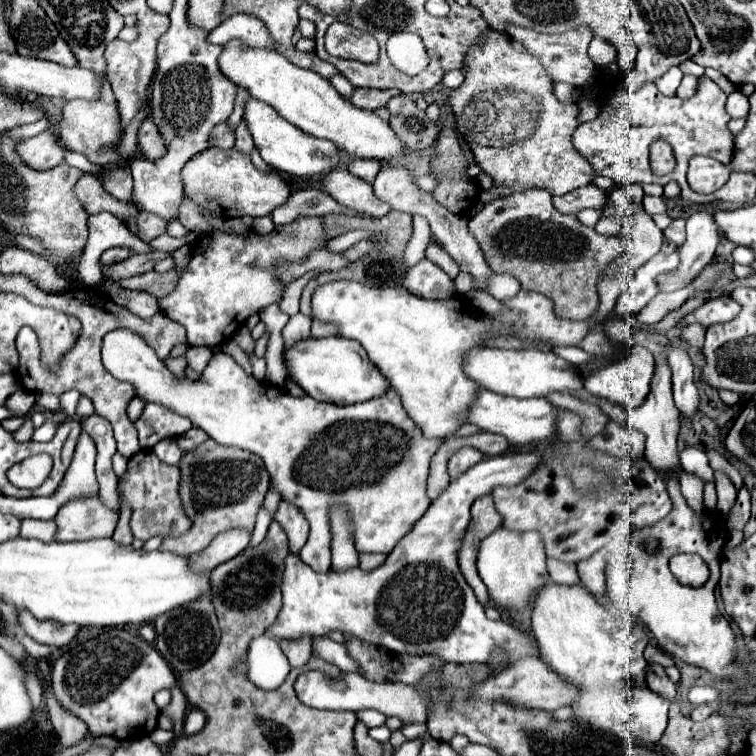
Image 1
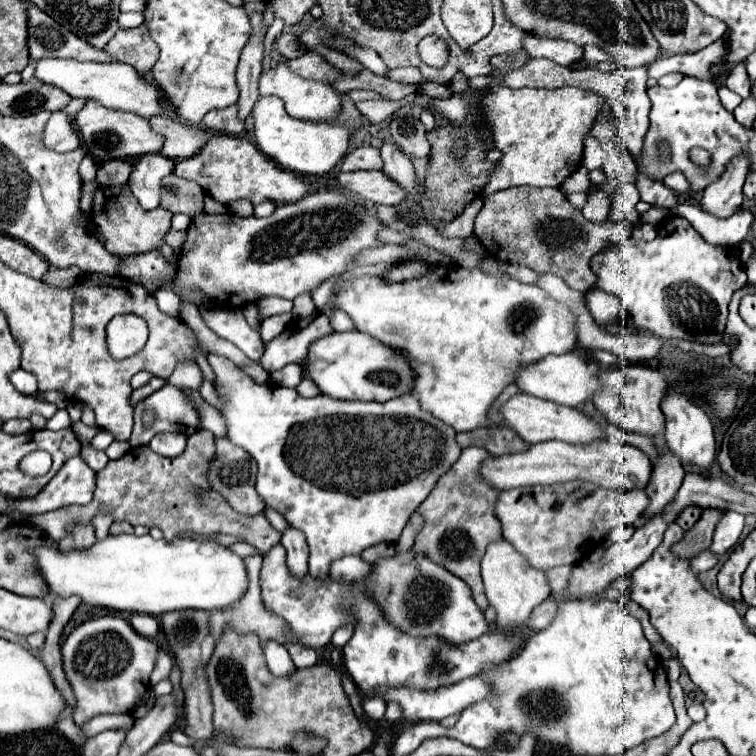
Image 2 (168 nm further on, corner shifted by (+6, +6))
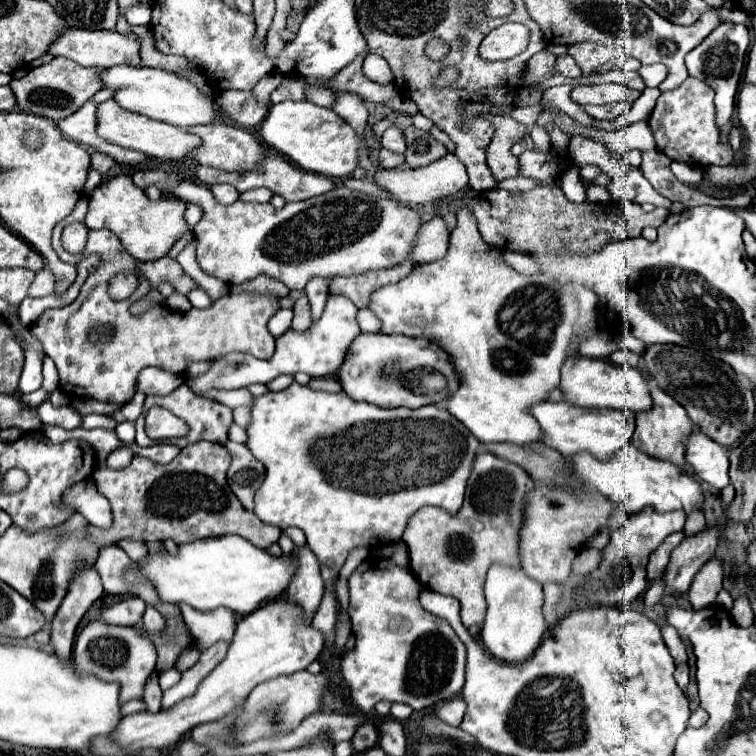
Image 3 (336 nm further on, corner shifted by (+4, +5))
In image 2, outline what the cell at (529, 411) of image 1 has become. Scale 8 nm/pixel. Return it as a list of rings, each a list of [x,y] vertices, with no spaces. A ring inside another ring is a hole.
[[[515,394],[513,398],[509,398],[501,406],[501,416],[503,416],[503,424],[507,428],[511,428],[527,444],[537,444],[537,442],[545,442],[545,440],[587,444],[589,440],[597,440],[597,438],[605,436],[605,432],[577,408],[569,408],[569,406],[557,404],[553,400],[541,400],[541,398],[529,396],[529,394]]]

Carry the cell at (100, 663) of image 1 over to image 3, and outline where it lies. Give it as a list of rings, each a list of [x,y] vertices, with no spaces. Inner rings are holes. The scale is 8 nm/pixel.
[[[91,621],[79,633],[73,647],[73,661],[79,671],[87,671],[97,675],[103,681],[119,681],[121,683],[121,703],[131,699],[143,699],[143,689],[151,671],[155,671],[155,647],[153,643],[141,635],[137,627],[121,627],[107,625],[103,621]]]

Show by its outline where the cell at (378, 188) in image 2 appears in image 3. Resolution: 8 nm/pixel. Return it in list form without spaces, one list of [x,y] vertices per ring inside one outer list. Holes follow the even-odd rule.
[[[447,153],[439,161],[427,165],[427,167],[419,167],[419,169],[407,169],[407,171],[385,169],[385,171],[379,171],[375,175],[375,181],[379,181],[387,191],[391,191],[395,197],[399,197],[401,201],[405,201],[409,205],[435,203],[435,201],[451,197],[451,195],[455,195],[455,193],[459,193],[459,191],[469,187],[467,169],[453,153]]]

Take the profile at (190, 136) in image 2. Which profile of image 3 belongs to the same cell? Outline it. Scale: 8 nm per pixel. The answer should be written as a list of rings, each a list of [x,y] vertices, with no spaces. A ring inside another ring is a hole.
[[[197,125],[195,129],[189,129],[191,133],[199,133],[203,143],[201,149],[191,153],[191,157],[207,167],[221,169],[221,171],[251,171],[263,161],[263,153],[267,153],[267,147],[263,147],[247,129],[235,127],[235,125]]]

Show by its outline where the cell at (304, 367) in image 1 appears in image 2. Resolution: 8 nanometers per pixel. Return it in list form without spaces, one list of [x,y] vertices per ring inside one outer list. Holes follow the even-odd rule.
[[[333,332],[315,340],[305,358],[307,378],[321,388],[321,394],[337,400],[377,400],[385,402],[411,390],[413,374],[399,352],[383,346],[363,332]]]

